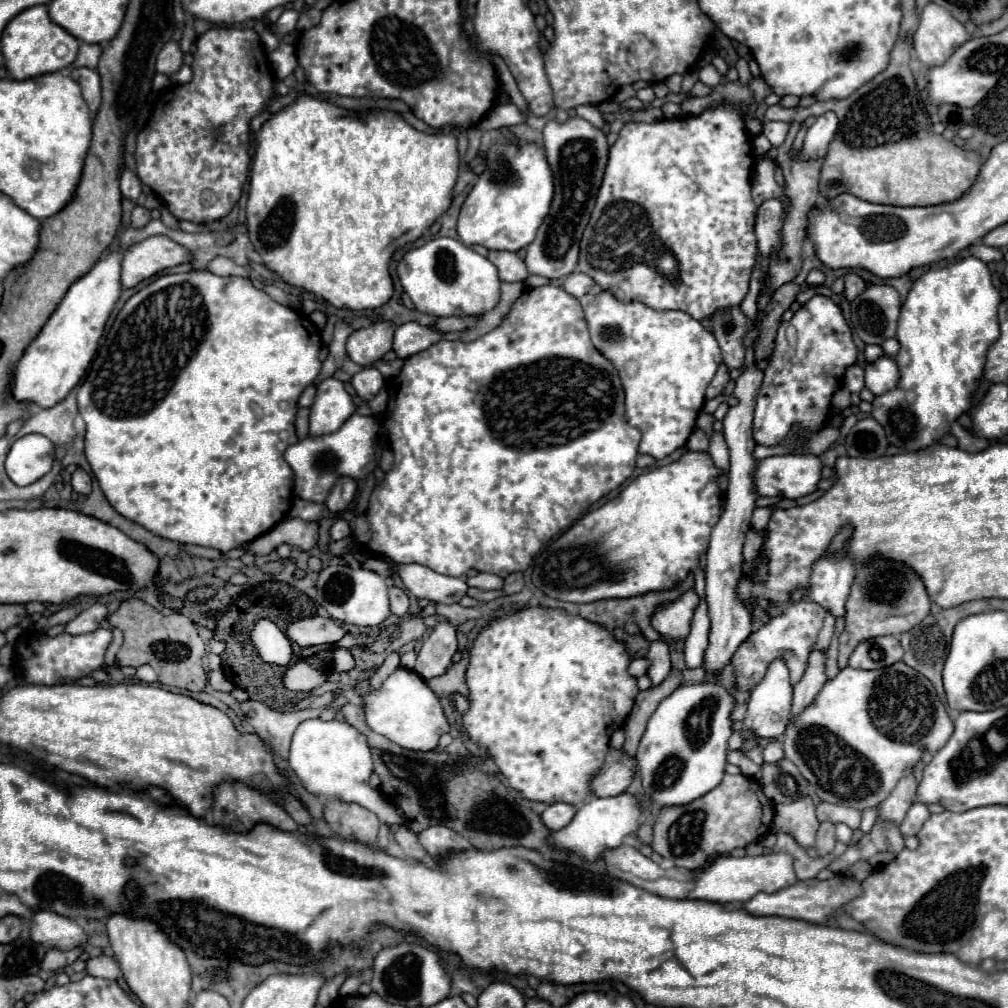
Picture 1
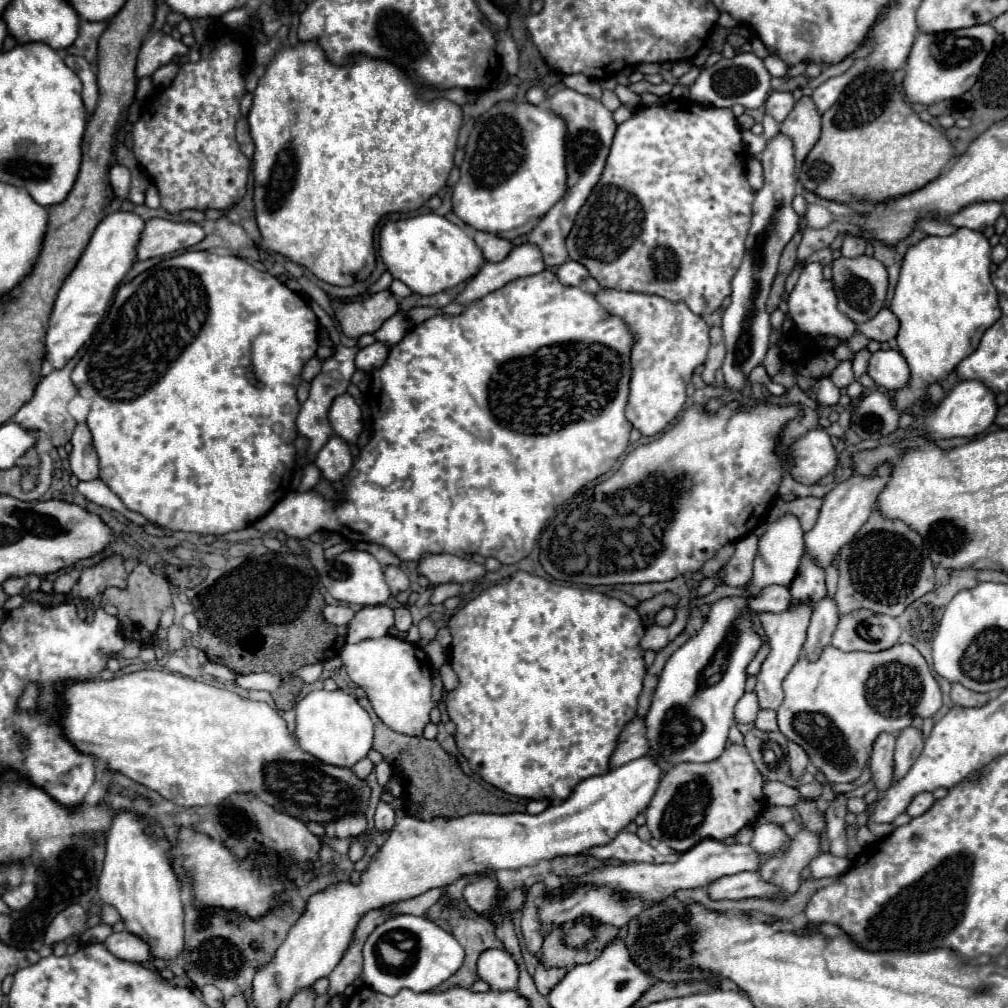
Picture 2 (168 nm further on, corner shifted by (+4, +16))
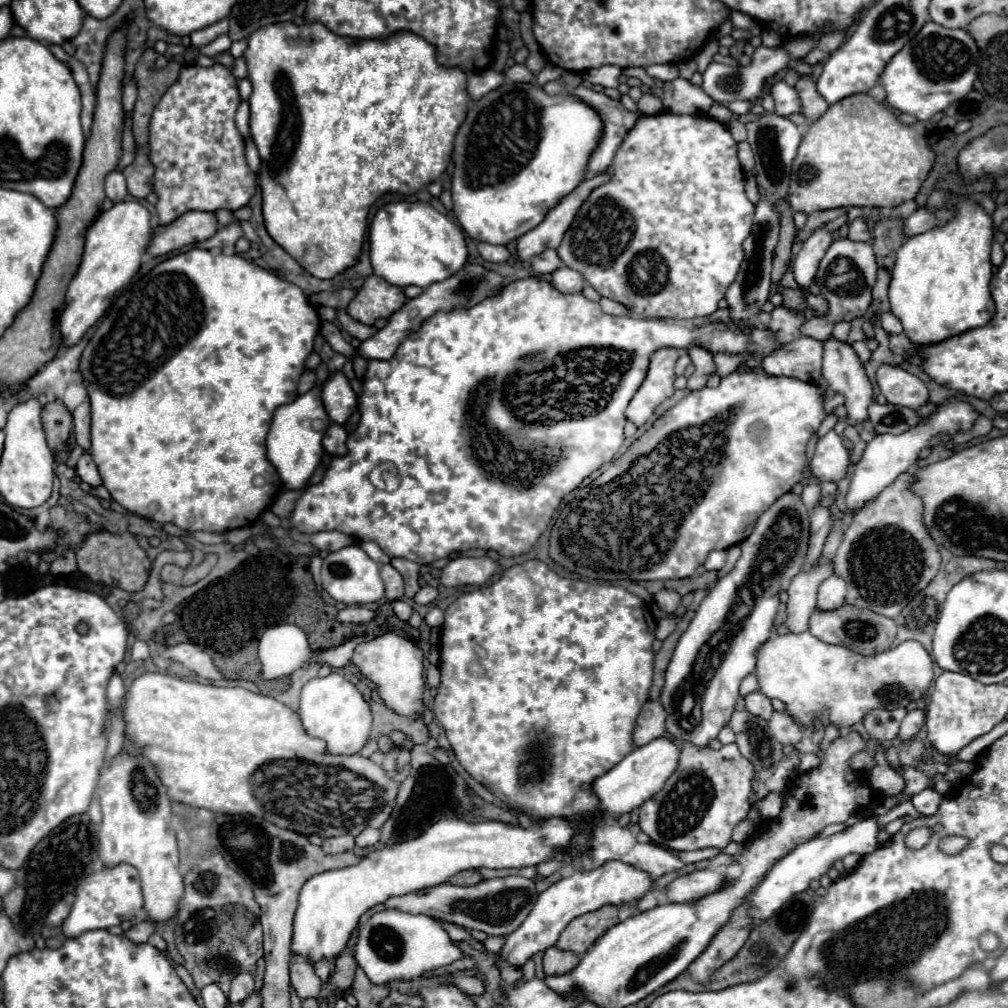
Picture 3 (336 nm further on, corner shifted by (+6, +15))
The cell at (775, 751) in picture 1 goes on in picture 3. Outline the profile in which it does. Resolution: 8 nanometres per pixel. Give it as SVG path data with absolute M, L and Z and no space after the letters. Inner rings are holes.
M751 693L751 695L747 695L747 697L745 697L745 707L747 707L747 711L749 711L751 715L761 717L761 719L765 719L765 721L769 721L771 715L773 715L771 701L769 701L769 697L765 697L763 693Z

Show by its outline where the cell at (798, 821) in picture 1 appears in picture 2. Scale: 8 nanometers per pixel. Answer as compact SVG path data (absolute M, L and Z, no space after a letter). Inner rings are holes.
M787 742L787 750L789 750L789 766L791 766L791 772L793 772L793 778L799 778L803 772L805 772L805 766L807 766L807 754L803 752L803 748L799 748L799 744L795 742Z

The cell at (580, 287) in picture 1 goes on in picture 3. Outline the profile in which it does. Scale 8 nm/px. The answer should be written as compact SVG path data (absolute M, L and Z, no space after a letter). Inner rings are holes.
M559 267L553 273L553 285L561 291L561 293L579 293L585 285L585 279L581 273L577 273L571 267Z

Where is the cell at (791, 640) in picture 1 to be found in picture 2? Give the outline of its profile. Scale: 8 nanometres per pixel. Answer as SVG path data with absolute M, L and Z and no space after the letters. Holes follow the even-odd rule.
M805 554L799 566L799 574L795 576L793 584L789 586L793 602L807 600L811 596L811 590L825 590L825 570L815 564L815 558Z

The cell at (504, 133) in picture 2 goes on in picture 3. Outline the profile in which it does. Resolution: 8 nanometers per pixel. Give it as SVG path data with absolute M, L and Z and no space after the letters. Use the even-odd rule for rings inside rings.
M505 83L505 87L493 89L471 105L455 139L455 169L451 181L453 211L473 241L507 245L537 227L545 215L581 183L585 161L589 161L589 153L593 153L593 145L597 145L597 133L601 133L601 119L583 101L571 95L547 95L531 83Z

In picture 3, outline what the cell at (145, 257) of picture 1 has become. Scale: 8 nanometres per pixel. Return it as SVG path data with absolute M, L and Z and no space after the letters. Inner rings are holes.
M189 211L177 217L169 225L157 225L153 237L147 245L149 255L167 255L171 251L183 249L187 245L195 245L207 241L217 231L217 219L213 213L205 211Z

